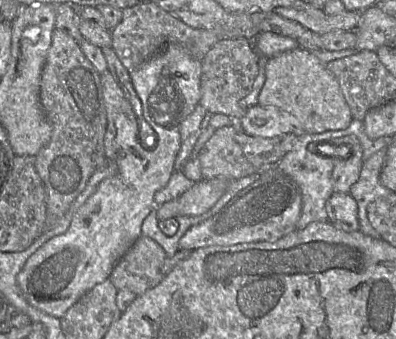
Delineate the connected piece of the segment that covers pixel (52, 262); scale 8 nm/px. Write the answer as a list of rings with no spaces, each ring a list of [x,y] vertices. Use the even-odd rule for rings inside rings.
[[[169,45],[158,55],[129,71],[133,87],[141,101],[143,118],[156,134],[156,146],[145,149],[139,139],[139,123],[133,112],[130,116],[119,114],[114,125],[115,163],[117,174],[100,182],[96,191],[74,213],[66,232],[43,244],[25,262],[17,275],[17,283],[25,300],[38,310],[62,318],[69,308],[98,283],[107,279],[116,263],[142,235],[144,219],[154,208],[155,193],[165,187],[174,171],[174,162],[180,150],[180,123],[189,116],[201,99],[202,61],[194,59],[179,45]]]

